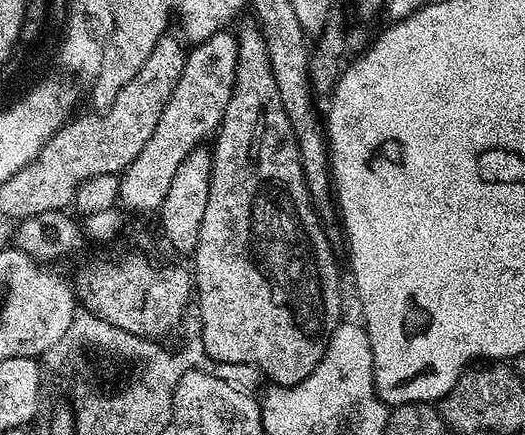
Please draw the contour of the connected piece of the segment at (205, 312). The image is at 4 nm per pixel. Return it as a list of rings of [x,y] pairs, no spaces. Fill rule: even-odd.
[[[248,17],[237,30],[239,48],[237,49],[237,69],[235,70],[235,84],[229,105],[223,114],[223,122],[213,136],[213,150],[211,151],[211,180],[209,181],[209,202],[205,204],[205,217],[201,217],[199,240],[193,252],[195,267],[193,266],[193,287],[197,292],[197,307],[199,303],[199,319],[203,322],[203,340],[201,346],[210,359],[216,364],[244,363],[253,365],[272,384],[281,387],[292,387],[313,369],[325,357],[329,341],[333,333],[339,328],[343,315],[343,291],[339,288],[339,263],[335,260],[335,251],[331,248],[331,239],[327,236],[324,220],[320,219],[315,202],[307,188],[307,178],[301,165],[301,153],[291,128],[289,117],[285,113],[285,105],[281,105],[281,93],[277,89],[277,81],[273,77],[271,57],[267,48],[267,41],[263,36],[263,28],[254,18]]]

